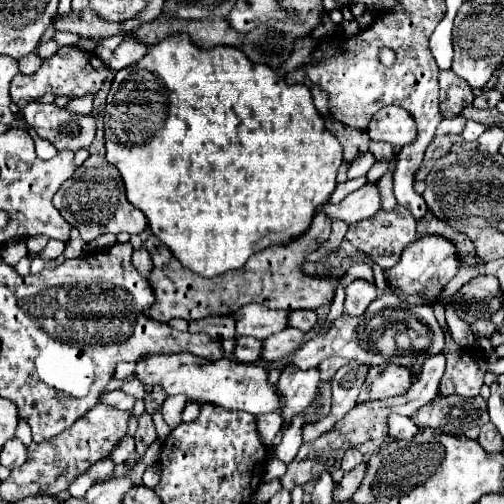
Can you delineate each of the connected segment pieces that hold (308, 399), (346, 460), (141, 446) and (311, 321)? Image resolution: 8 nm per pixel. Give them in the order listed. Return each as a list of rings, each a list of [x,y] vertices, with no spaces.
[[[289,366],[281,372],[277,390],[279,390],[279,398],[283,400],[281,418],[285,426],[289,426],[297,414],[303,414],[309,408],[309,404],[317,398],[317,386],[319,386],[317,368],[295,370],[295,366]]]
[[[347,450],[347,454],[343,454],[341,468],[343,468],[345,472],[349,472],[349,470],[351,470],[351,468],[355,468],[361,460],[363,460],[363,456],[359,454],[359,450]]]
[[[143,412],[139,416],[139,426],[137,426],[137,432],[135,432],[135,448],[137,452],[145,454],[145,450],[155,442],[157,434],[155,434],[155,424],[151,420],[151,414]]]
[[[293,310],[289,316],[289,326],[299,328],[301,332],[309,332],[317,322],[315,310]]]

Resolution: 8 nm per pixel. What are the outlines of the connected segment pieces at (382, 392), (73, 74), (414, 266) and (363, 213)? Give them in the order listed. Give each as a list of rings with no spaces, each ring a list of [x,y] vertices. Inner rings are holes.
[[[395,364],[373,366],[359,394],[359,402],[403,395],[411,385],[411,372],[408,368],[395,366]]]
[[[63,46],[59,48],[59,52],[45,60],[43,66],[31,74],[31,76],[23,76],[23,74],[17,74],[11,82],[11,100],[17,108],[23,108],[27,106],[29,102],[35,102],[39,100],[43,94],[47,92],[53,92],[53,94],[73,94],[73,96],[83,96],[87,92],[95,94],[103,80],[107,78],[109,74],[109,68],[93,54],[93,52],[85,52],[81,48],[71,48],[71,46]]]
[[[423,236],[411,242],[407,250],[403,250],[401,260],[391,268],[385,270],[385,280],[391,290],[399,290],[403,296],[423,296],[423,298],[437,298],[439,290],[459,272],[459,260],[455,246],[441,236]]]
[[[367,184],[355,192],[351,192],[343,202],[339,204],[325,204],[323,212],[329,220],[343,220],[345,224],[355,224],[363,218],[373,216],[381,208],[381,198],[377,192],[377,186]]]

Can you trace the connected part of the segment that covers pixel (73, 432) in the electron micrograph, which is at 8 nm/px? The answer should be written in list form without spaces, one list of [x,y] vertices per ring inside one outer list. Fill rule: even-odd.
[[[97,402],[71,430],[57,434],[55,438],[49,438],[47,442],[31,444],[27,448],[29,458],[23,466],[11,470],[11,476],[1,482],[1,496],[5,502],[17,502],[27,496],[55,496],[69,488],[69,484],[83,472],[87,472],[89,466],[93,466],[97,460],[107,458],[115,444],[125,436],[127,432],[129,414],[123,410],[117,410],[113,406],[103,406]]]

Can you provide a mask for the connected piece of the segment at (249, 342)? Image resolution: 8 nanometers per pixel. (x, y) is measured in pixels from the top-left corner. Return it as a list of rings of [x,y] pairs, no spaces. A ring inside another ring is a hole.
[[[241,336],[235,348],[235,358],[239,358],[239,362],[257,362],[259,354],[263,352],[263,342],[255,340],[255,338],[247,338]]]

